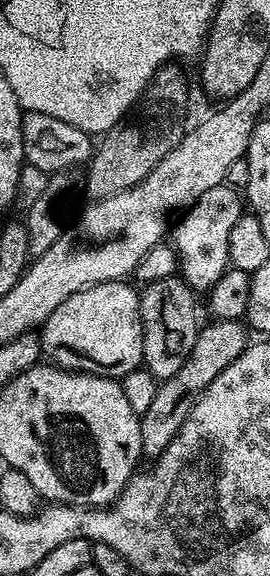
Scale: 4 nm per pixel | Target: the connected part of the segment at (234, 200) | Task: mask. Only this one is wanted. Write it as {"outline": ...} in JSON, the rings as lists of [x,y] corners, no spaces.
{"outline":[[[223,183],[211,186],[203,198],[199,198],[190,208],[180,213],[181,221],[174,223],[171,228],[171,243],[177,254],[179,275],[186,284],[197,294],[215,286],[219,278],[230,267],[229,239],[235,222],[243,215],[243,196],[238,189]]]}

